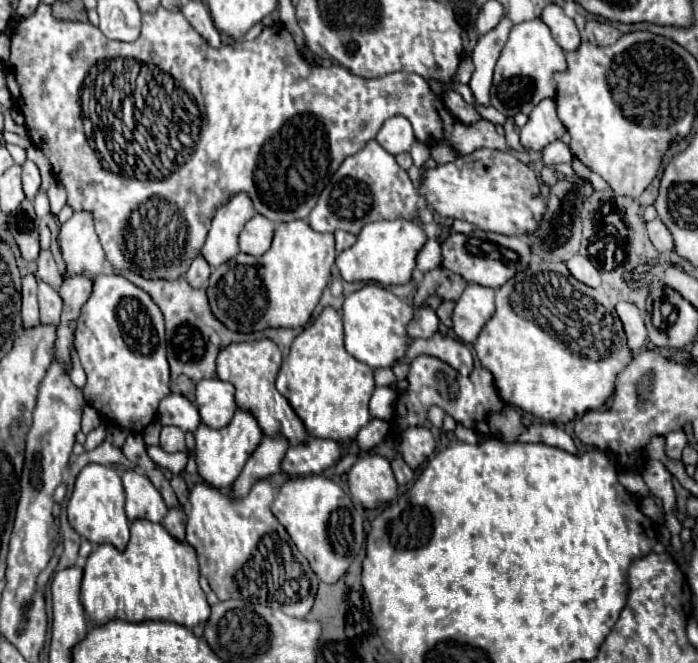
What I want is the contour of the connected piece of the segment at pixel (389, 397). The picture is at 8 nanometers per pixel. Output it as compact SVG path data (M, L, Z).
M377 387L373 397L371 397L371 403L369 403L371 417L391 421L395 399L397 399L397 393L393 389L389 389L389 387Z

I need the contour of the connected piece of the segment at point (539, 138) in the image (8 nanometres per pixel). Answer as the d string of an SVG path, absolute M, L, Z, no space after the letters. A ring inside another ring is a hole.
M543 99L529 115L529 121L521 129L521 145L525 149L541 151L549 143L561 139L565 133L563 123L557 117L555 99Z

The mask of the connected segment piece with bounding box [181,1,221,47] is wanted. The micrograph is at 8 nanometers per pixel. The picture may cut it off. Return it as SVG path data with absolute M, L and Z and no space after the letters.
M189 1L187 5L183 5L181 13L211 47L221 47L221 37L219 37L217 29L213 27L213 21L211 21L207 7L201 1Z

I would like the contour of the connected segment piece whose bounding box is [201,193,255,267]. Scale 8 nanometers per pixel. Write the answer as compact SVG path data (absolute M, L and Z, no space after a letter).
M237 193L223 207L217 209L207 233L207 241L201 249L203 259L211 267L219 267L221 263L227 263L239 253L237 239L239 239L241 227L245 227L245 223L253 215L255 215L255 209L245 193Z

